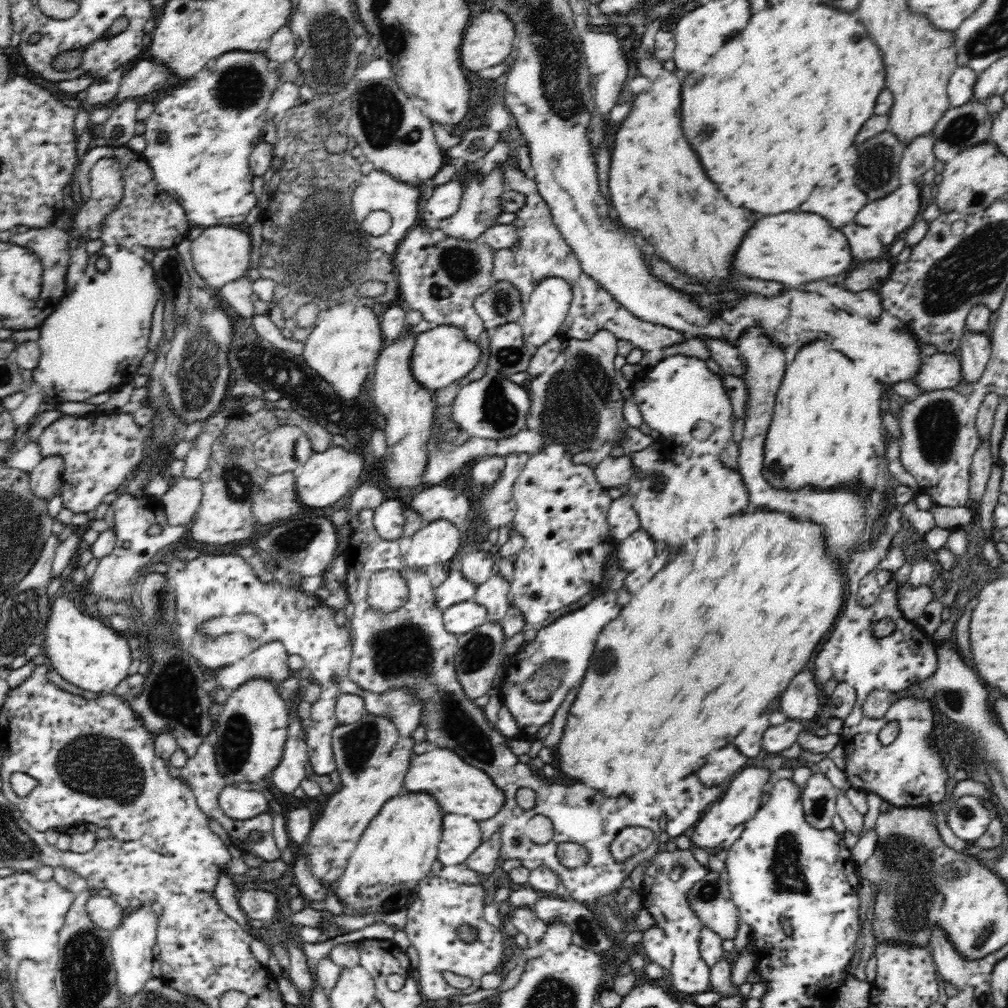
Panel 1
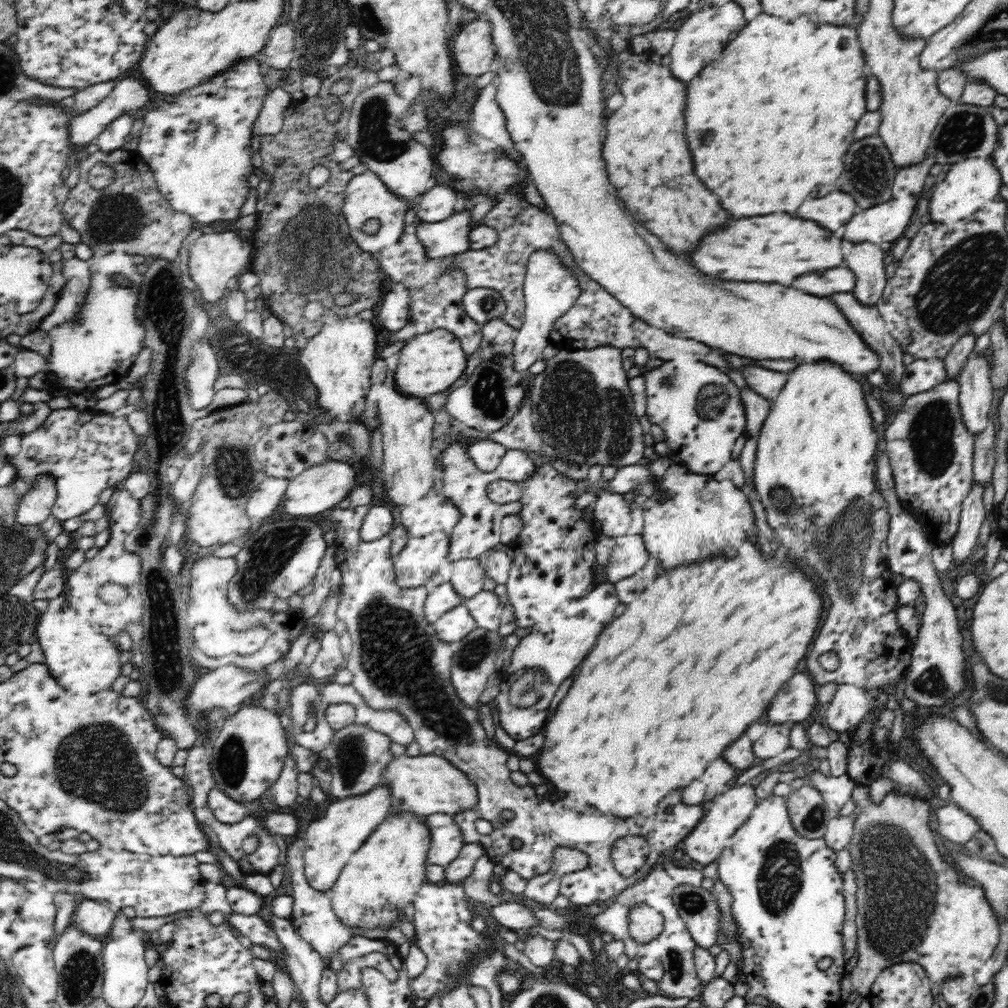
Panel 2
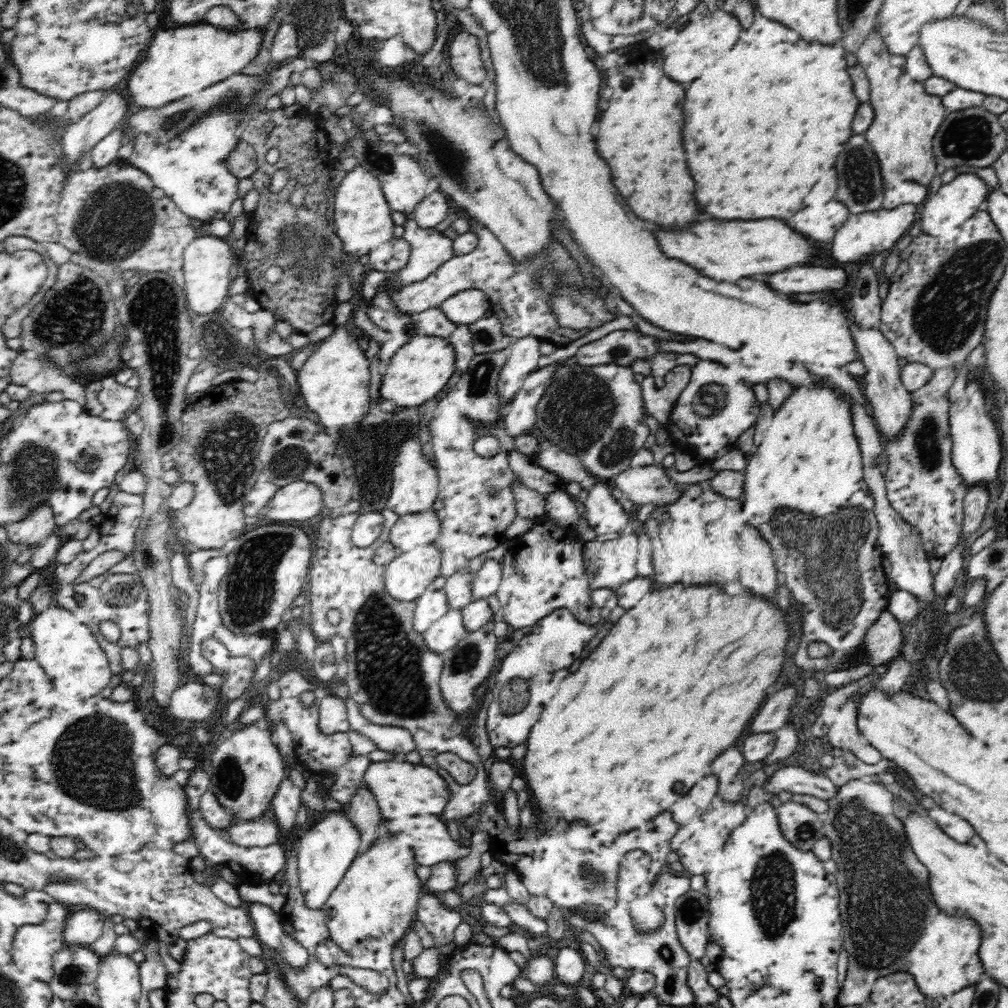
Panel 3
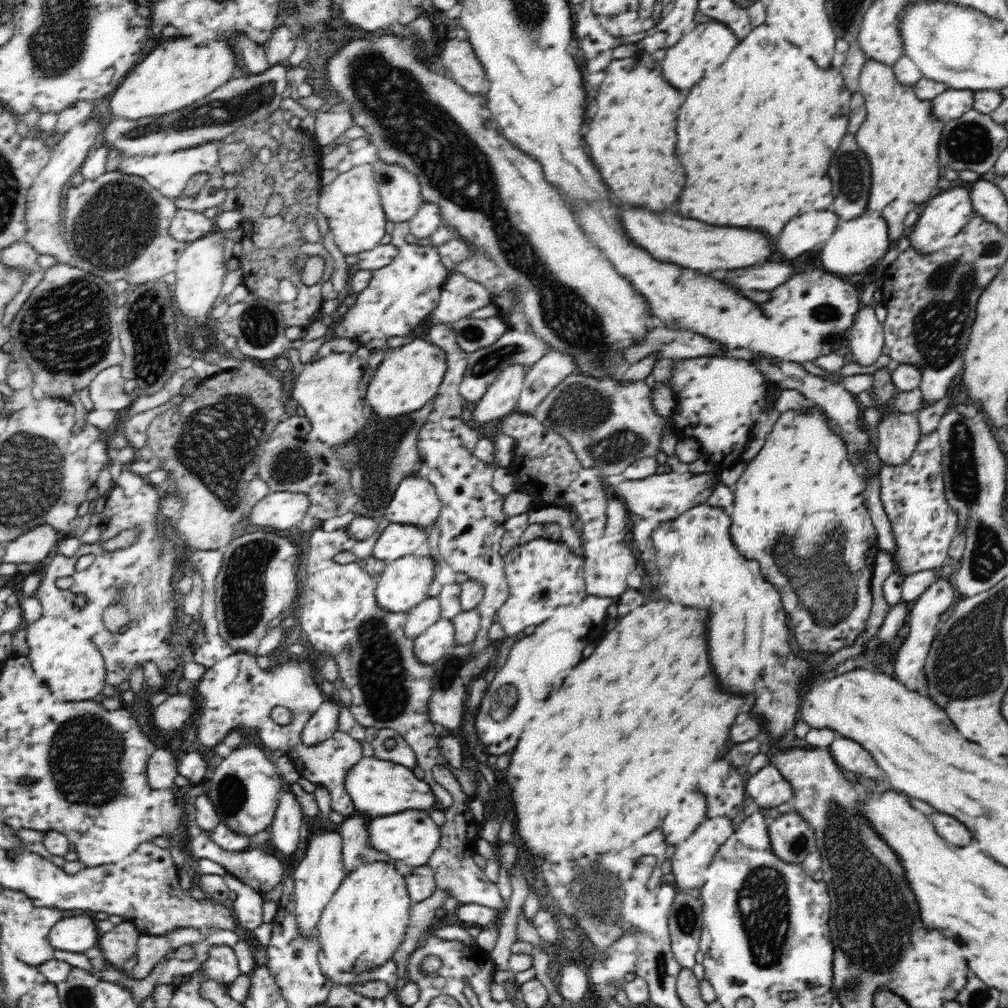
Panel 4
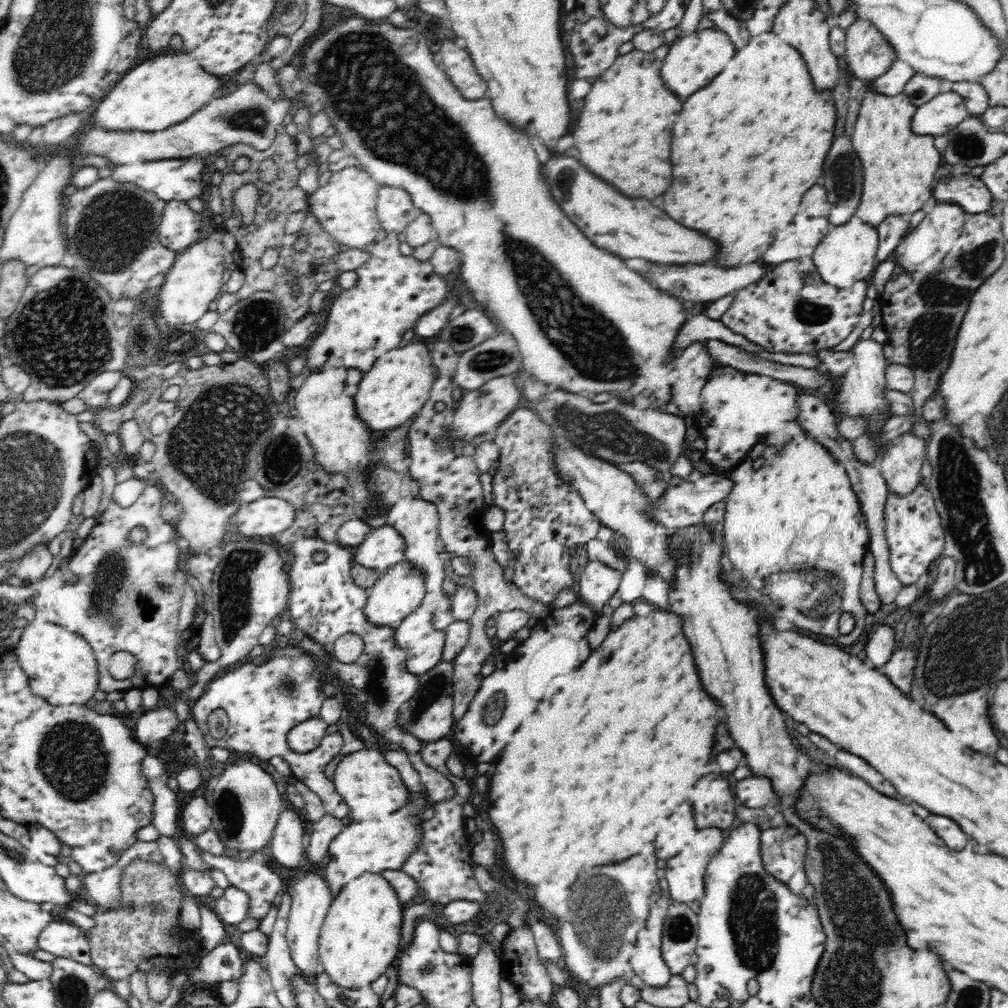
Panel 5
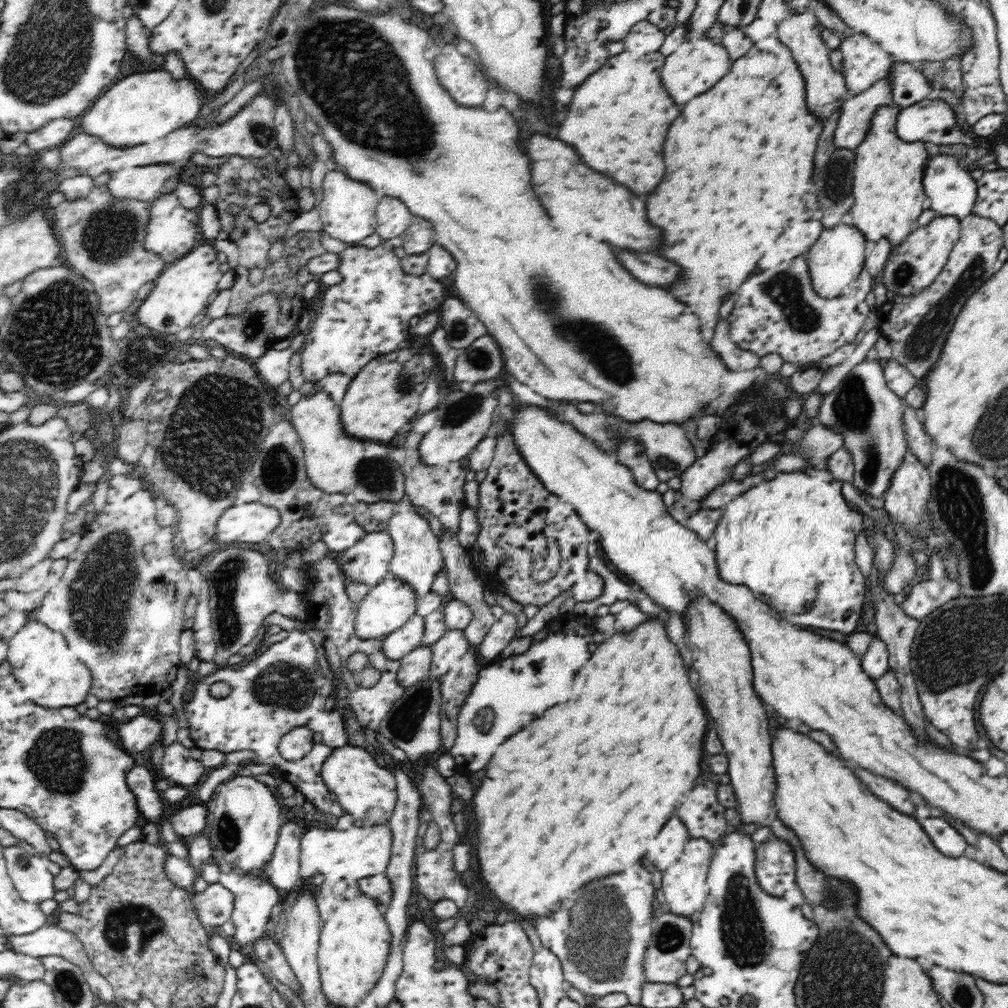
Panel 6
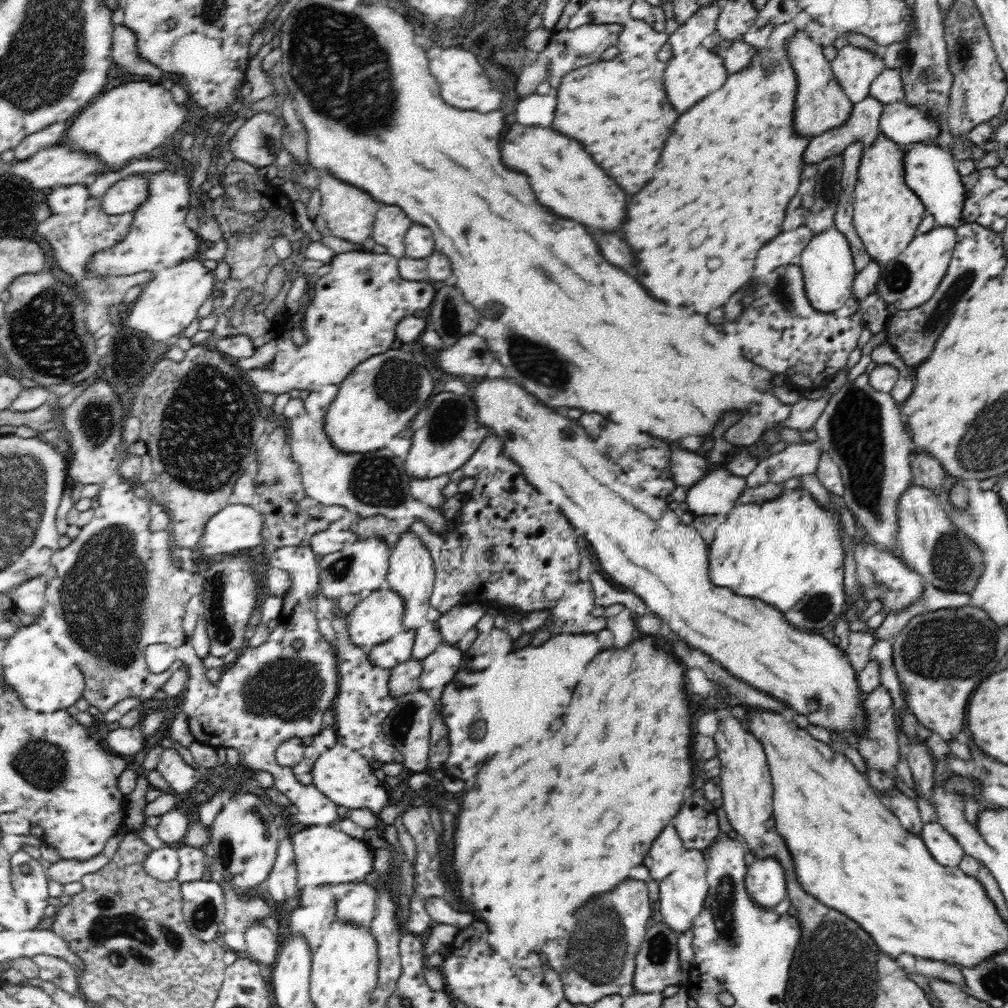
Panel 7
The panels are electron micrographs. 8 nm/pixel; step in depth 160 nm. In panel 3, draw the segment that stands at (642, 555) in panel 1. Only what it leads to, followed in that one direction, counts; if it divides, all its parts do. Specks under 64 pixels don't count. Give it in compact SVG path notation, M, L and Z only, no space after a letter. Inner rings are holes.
M627 530L615 540L580 543L584 551L585 574L593 591L604 588L615 592L622 584L637 578L636 560L639 535Z

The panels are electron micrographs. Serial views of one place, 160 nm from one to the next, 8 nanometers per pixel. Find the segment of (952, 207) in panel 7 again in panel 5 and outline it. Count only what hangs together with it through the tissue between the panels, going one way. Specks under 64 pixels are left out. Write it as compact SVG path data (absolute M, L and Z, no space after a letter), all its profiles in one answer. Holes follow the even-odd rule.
M970 173L941 175L932 188L932 204L958 205L968 215L986 213L990 202L992 195L988 187Z

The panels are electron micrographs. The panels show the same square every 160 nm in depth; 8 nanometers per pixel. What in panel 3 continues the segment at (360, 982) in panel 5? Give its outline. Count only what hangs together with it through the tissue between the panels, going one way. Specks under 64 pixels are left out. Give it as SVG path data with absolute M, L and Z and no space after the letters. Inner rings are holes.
M400 835L380 837L372 848L354 859L323 904L330 941L348 950L348 954L400 944L407 930L413 927L422 895L422 881L414 873L416 865L409 844Z

